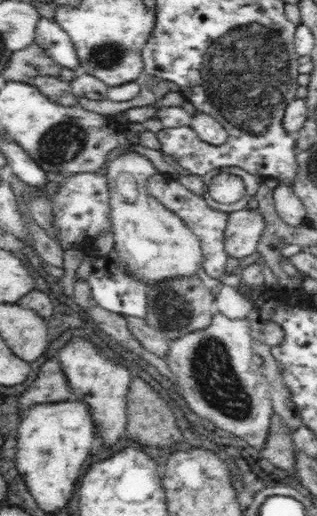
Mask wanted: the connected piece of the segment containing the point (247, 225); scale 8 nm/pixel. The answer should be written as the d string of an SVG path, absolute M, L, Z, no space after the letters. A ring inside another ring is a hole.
M252 209L228 213L224 230L224 249L228 256L242 258L257 250L260 236L264 234L264 215Z

